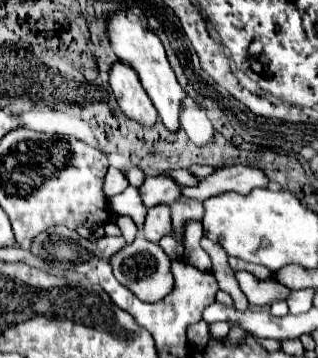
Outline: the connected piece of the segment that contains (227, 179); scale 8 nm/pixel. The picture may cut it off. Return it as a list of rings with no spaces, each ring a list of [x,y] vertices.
[[[231,165],[231,167],[223,167],[215,171],[213,175],[201,179],[195,187],[183,187],[181,197],[205,201],[207,197],[225,193],[225,191],[237,191],[245,195],[255,187],[269,187],[269,183],[271,179],[257,167]]]

